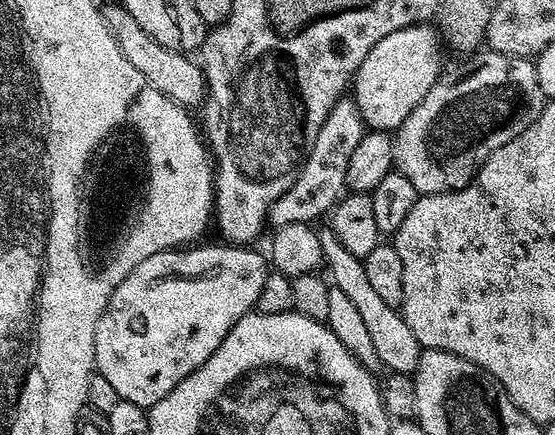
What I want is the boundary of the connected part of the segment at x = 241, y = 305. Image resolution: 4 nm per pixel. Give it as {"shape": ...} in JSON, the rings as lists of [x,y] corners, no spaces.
{"shape":[[[243,244],[199,245],[157,252],[149,260],[141,260],[117,284],[117,292],[113,292],[109,304],[103,307],[95,333],[95,370],[113,384],[117,396],[124,402],[150,408],[165,400],[181,380],[217,352],[233,324],[256,309],[269,273],[268,259]]]}

